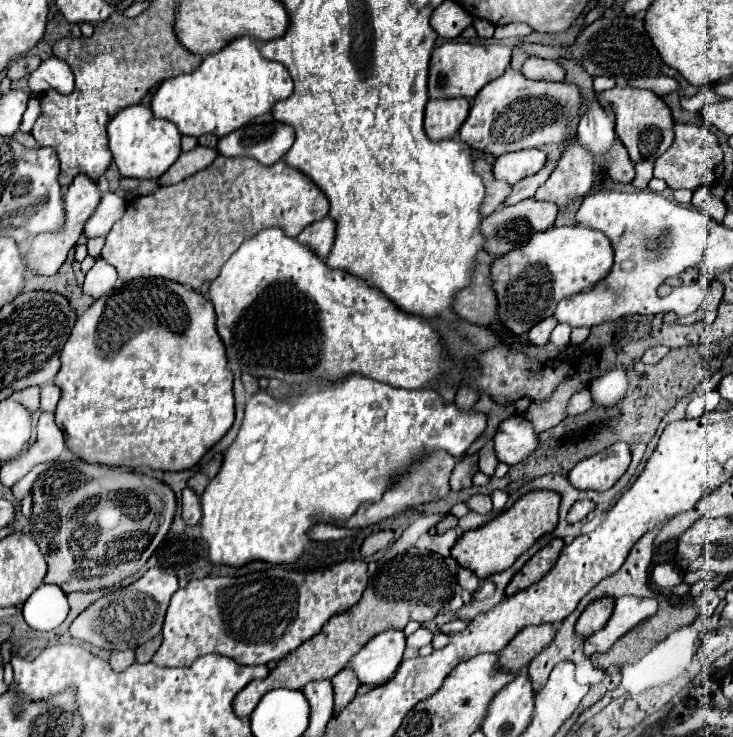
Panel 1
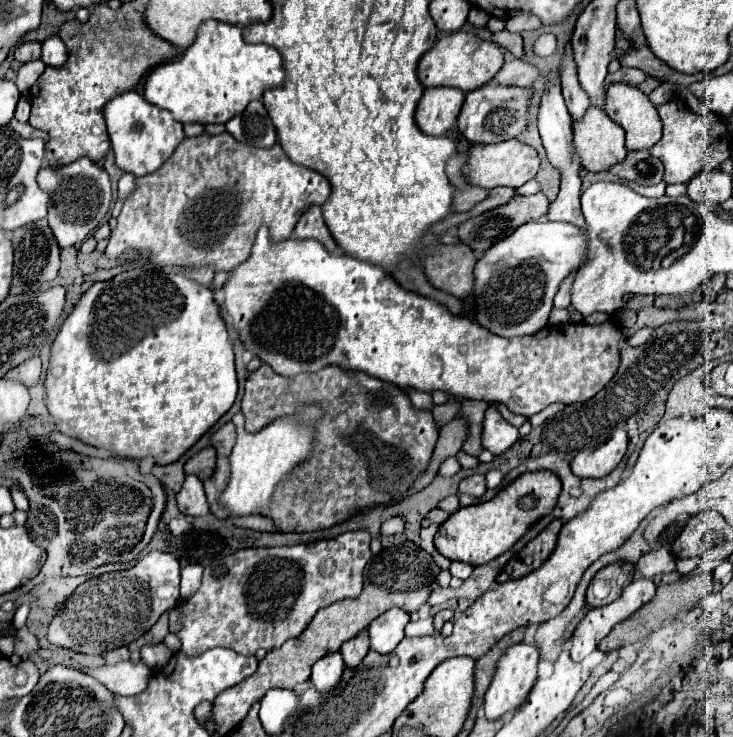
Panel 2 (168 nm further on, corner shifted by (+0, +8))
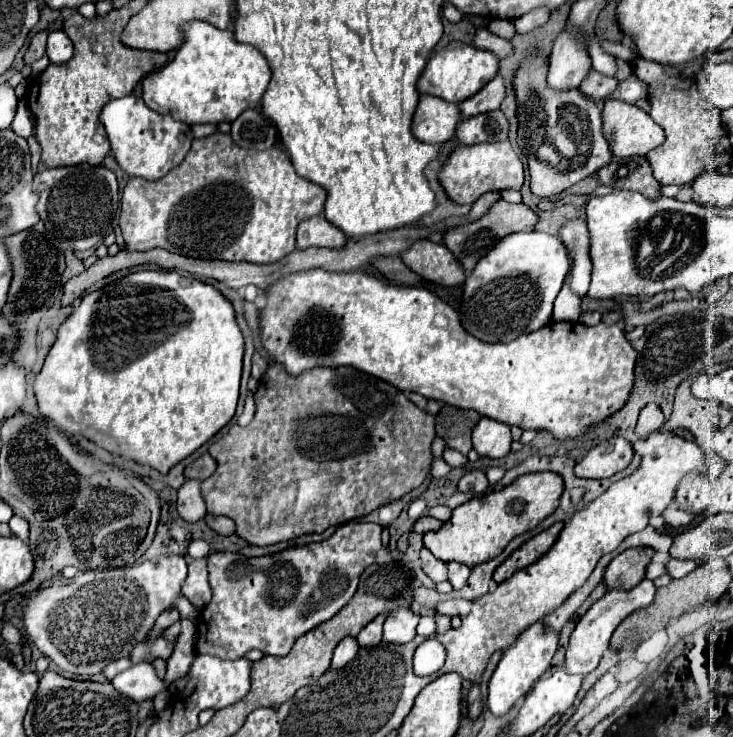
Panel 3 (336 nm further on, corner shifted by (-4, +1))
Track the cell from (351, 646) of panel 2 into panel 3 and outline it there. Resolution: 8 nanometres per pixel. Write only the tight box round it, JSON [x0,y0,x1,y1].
[357,615,385,647]

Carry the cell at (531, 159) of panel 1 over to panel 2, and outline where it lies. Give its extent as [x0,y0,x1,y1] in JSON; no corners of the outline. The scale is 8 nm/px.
[467,138,539,188]

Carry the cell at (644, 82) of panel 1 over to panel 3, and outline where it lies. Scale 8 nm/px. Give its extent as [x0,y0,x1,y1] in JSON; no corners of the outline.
[579,71,619,104]

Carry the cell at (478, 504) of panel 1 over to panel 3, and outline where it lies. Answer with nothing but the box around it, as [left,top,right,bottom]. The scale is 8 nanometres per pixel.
[459,469,489,495]

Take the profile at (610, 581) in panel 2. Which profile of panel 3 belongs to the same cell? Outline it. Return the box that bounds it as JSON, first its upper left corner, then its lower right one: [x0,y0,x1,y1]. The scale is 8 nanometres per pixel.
[603,549,655,589]

